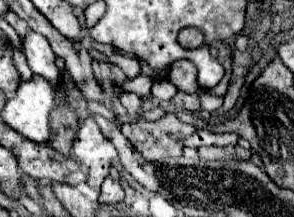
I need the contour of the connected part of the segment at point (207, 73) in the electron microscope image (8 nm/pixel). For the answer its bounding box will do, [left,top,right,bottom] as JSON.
[182,46,224,90]

